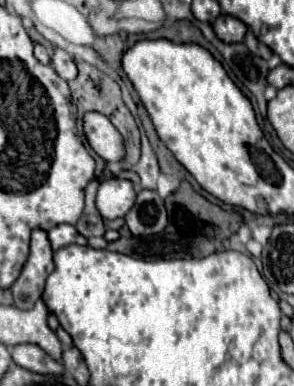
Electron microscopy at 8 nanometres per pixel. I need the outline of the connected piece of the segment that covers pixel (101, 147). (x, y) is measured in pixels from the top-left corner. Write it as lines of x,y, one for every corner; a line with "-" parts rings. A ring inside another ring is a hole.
88,112
84,116
84,132
92,150
104,158
106,162
122,162
126,156
122,134
114,128
114,124
100,116
98,112

